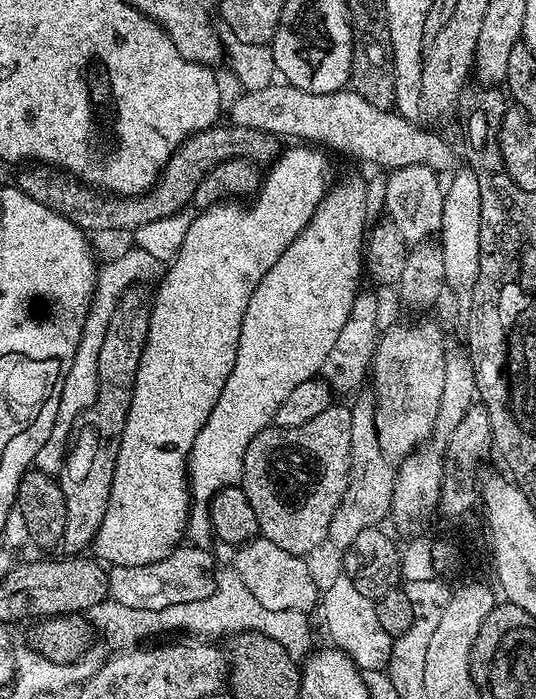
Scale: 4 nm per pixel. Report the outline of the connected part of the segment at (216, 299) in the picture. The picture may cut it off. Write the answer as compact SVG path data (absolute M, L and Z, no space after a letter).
M285 147L274 163L267 169L258 191L255 193L253 202L249 208L243 208L240 204L226 204L228 202L217 202L211 208L203 209L193 218L192 225L186 231L185 241L182 242L181 248L177 250L174 260L167 265L168 273L164 276L164 281L160 284L160 289L156 292L156 300L151 301L150 311L148 314L148 333L144 349L138 362L138 374L134 378L134 398L130 402L130 410L126 414L126 426L122 430L122 442L118 446L118 458L114 466L114 482L110 486L110 498L106 506L106 518L102 518L102 526L98 530L94 541L95 559L111 566L146 566L166 558L178 545L185 539L186 529L188 526L188 514L192 506L192 494L188 482L188 466L192 455L192 447L218 398L222 394L222 386L226 386L226 378L230 378L230 370L234 370L234 362L238 354L238 342L240 341L240 331L242 322L246 314L246 306L258 286L258 282L278 262L278 258L294 242L296 235L301 232L310 222L310 218L316 212L316 207L320 205L324 198L324 193L330 187L328 181L328 160L319 152L319 147L314 148L290 148Z

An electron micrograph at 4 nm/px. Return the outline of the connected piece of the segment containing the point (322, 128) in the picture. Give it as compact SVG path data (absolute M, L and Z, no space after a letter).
M273 82L266 88L258 91L243 91L238 97L231 110L229 118L231 123L240 127L261 129L279 137L300 136L310 134L314 130L314 136L321 145L328 145L344 154L356 158L364 158L366 161L380 167L383 170L401 168L409 163L427 164L438 163L444 158L444 142L436 134L428 135L426 131L420 130L417 123L410 122L406 126L404 134L403 116L389 109L384 110L381 105L358 95L351 88L343 88L330 94L311 94L310 91L300 90L292 82Z

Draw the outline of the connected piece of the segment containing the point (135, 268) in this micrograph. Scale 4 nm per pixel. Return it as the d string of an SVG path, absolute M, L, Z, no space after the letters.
M132 246L129 252L116 256L108 265L101 267L96 273L96 293L92 296L92 305L84 319L84 326L78 350L74 354L74 362L62 382L62 394L58 402L58 414L54 418L54 426L50 430L50 438L42 442L36 455L34 468L45 472L46 475L59 477L61 468L64 467L66 449L70 444L70 437L76 427L76 420L94 402L98 394L98 350L102 350L102 338L106 338L108 317L110 310L118 307L120 299L132 289L137 287L139 280L148 280L152 271L158 268L158 262L144 249Z

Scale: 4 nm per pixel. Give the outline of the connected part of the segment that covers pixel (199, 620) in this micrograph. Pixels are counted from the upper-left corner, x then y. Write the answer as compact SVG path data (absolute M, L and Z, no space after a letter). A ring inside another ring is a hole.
M221 567L216 573L216 585L210 598L198 598L198 602L178 602L174 606L162 606L162 610L134 610L134 606L122 606L122 602L105 598L94 609L97 616L95 627L104 631L104 636L116 647L116 650L128 650L141 642L148 642L151 636L164 636L167 632L193 632L196 638L216 638L223 632L261 632L266 638L274 638L293 656L305 655L304 647L308 644L308 635L312 628L308 625L309 613L298 610L266 610L242 582L235 567Z

